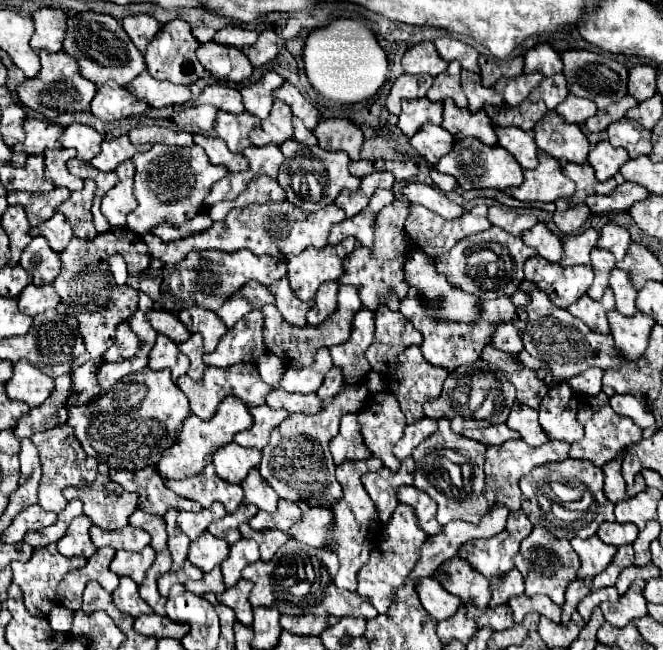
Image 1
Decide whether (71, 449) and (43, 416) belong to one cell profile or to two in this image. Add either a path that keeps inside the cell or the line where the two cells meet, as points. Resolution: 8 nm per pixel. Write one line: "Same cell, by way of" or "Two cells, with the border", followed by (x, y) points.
Two cells, with the border (31, 439), (31, 436), (33, 436), (33, 434), (44, 432), (46, 431), (46, 429), (55, 429), (55, 426), (60, 426), (61, 424), (67, 423)

